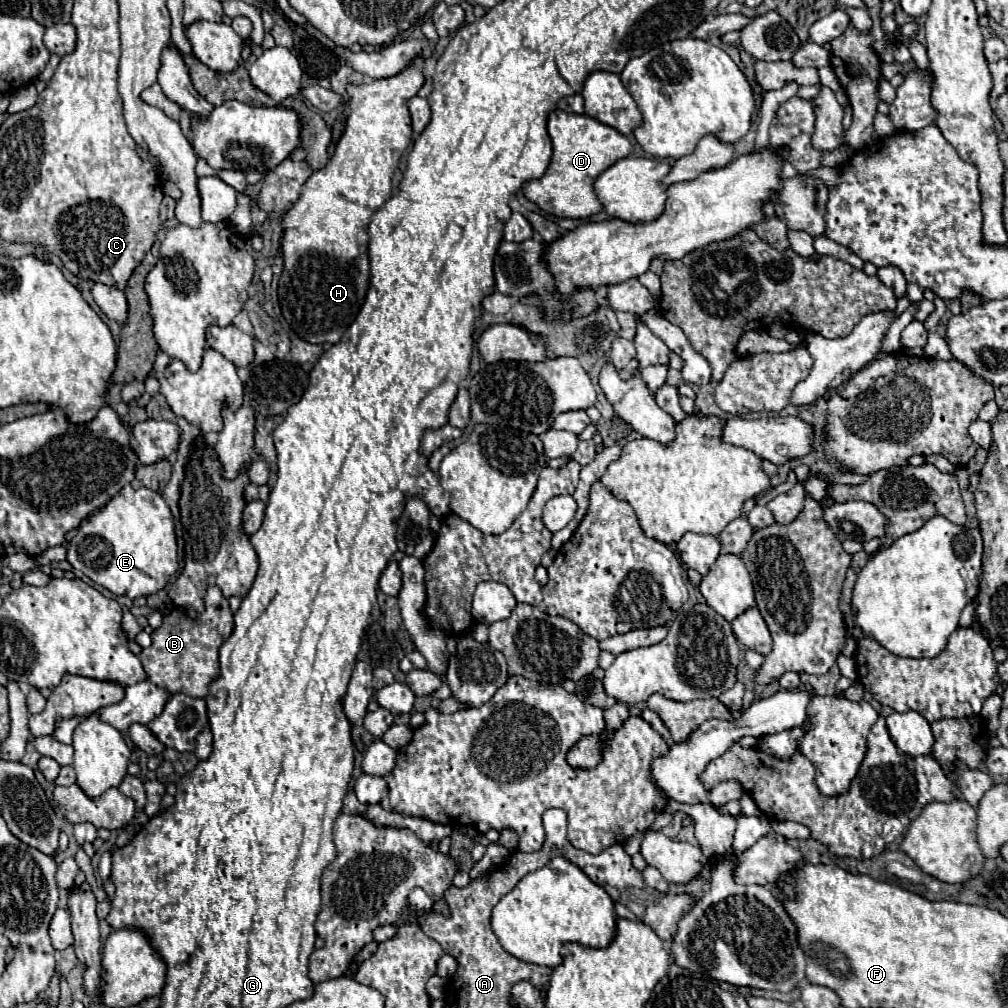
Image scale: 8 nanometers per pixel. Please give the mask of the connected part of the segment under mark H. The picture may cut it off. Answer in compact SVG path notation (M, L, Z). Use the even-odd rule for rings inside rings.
M417 56L409 62L399 74L373 80L363 84L347 84L347 124L341 140L335 146L335 154L321 170L313 172L311 178L303 184L299 200L283 216L283 260L285 268L279 280L279 302L285 320L291 328L311 344L337 344L349 324L355 320L361 304L365 302L369 288L369 222L371 216L391 198L391 178L397 170L401 154L413 140L411 116L407 100L417 96L425 84L425 58Z

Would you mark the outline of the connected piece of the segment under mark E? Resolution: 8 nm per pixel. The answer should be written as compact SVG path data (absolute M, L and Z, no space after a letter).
M139 488L131 498L117 494L103 508L79 524L79 530L67 546L67 560L95 584L101 584L115 596L149 596L165 588L177 572L177 540L173 516L159 492Z

